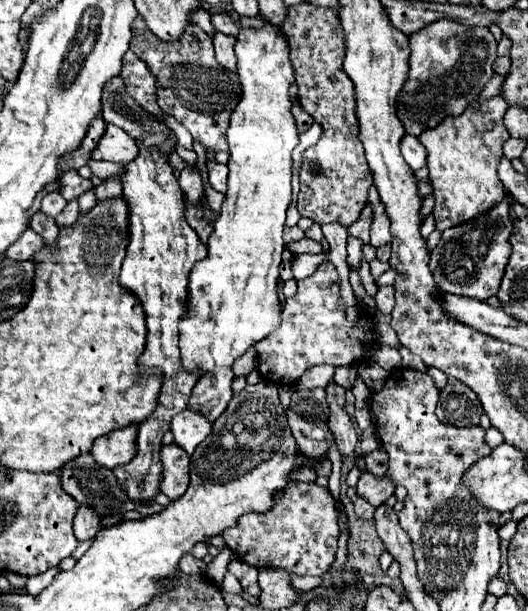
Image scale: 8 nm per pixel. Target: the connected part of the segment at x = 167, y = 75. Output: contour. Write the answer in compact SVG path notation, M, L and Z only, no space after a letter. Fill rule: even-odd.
M141 17L135 19L131 51L135 51L157 79L157 103L159 107L173 115L185 129L201 141L209 151L227 151L227 125L229 115L239 103L239 77L223 69L213 55L211 37L197 25L189 25L187 33L179 41L159 41Z

